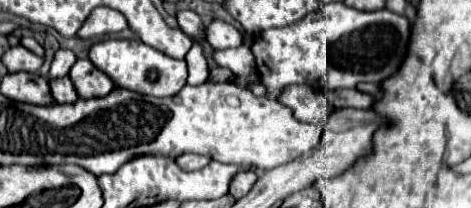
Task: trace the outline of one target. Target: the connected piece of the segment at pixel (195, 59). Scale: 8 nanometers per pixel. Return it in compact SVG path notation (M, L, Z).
M195 39L193 47L185 55L185 61L187 61L187 67L189 67L189 79L187 79L187 83L189 85L201 85L201 83L205 83L207 75L209 75L209 65L207 65L207 59L203 55L201 41Z

